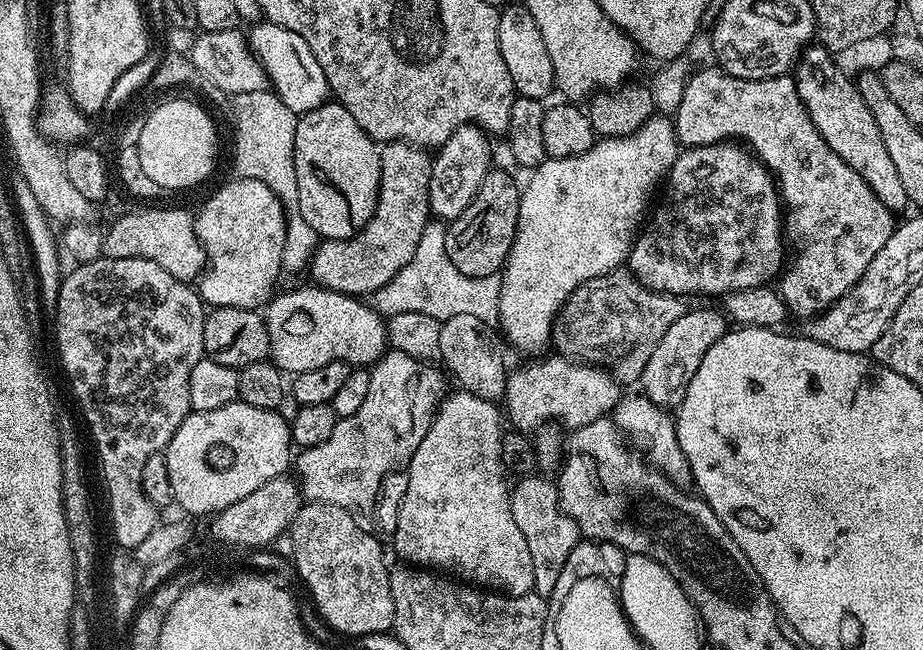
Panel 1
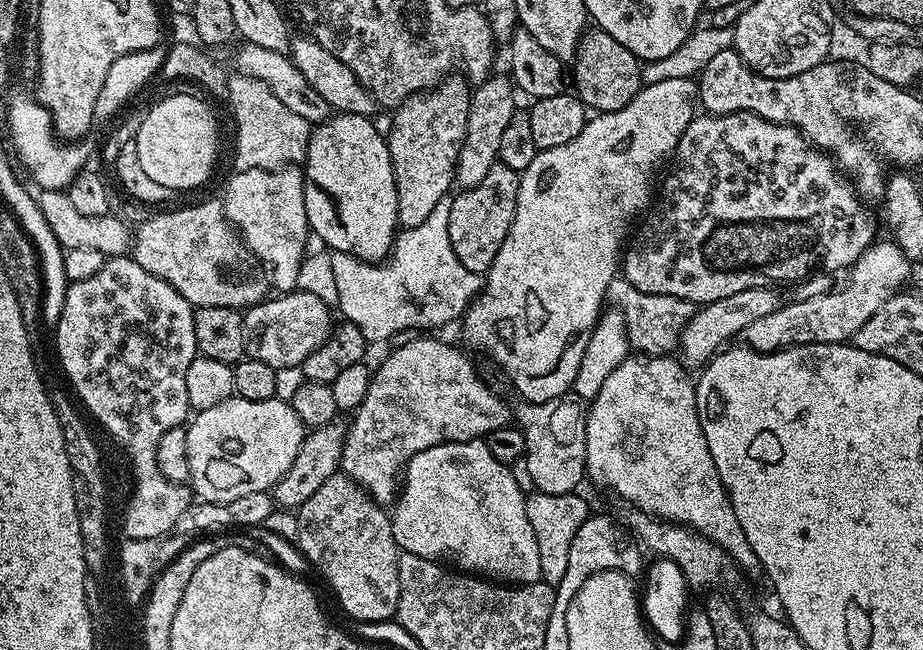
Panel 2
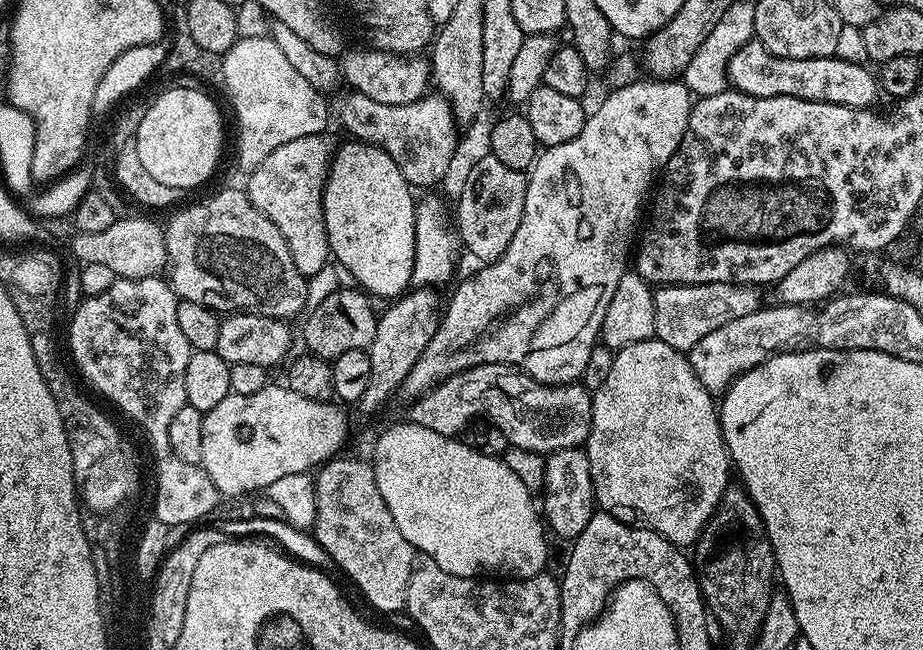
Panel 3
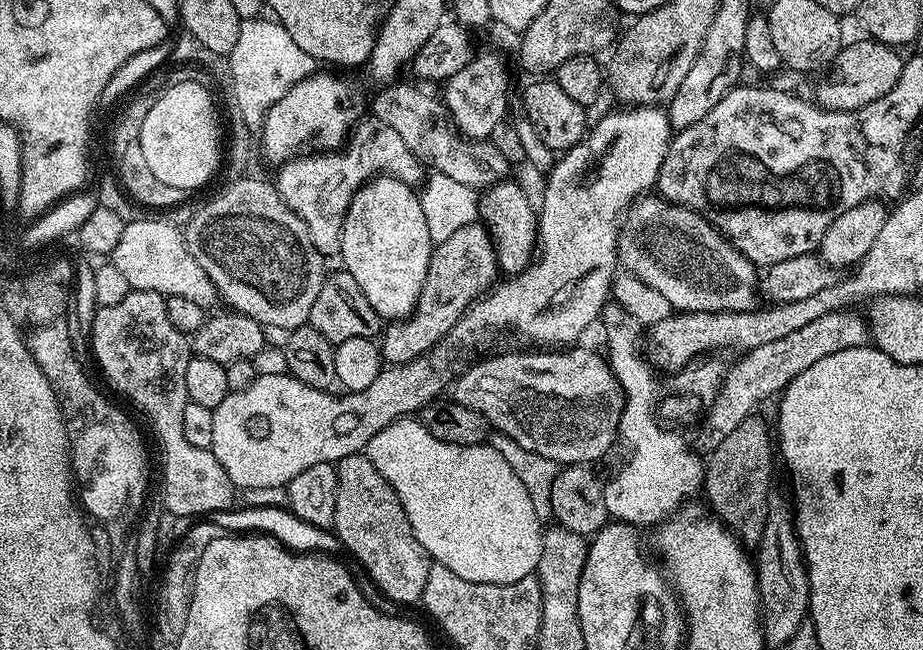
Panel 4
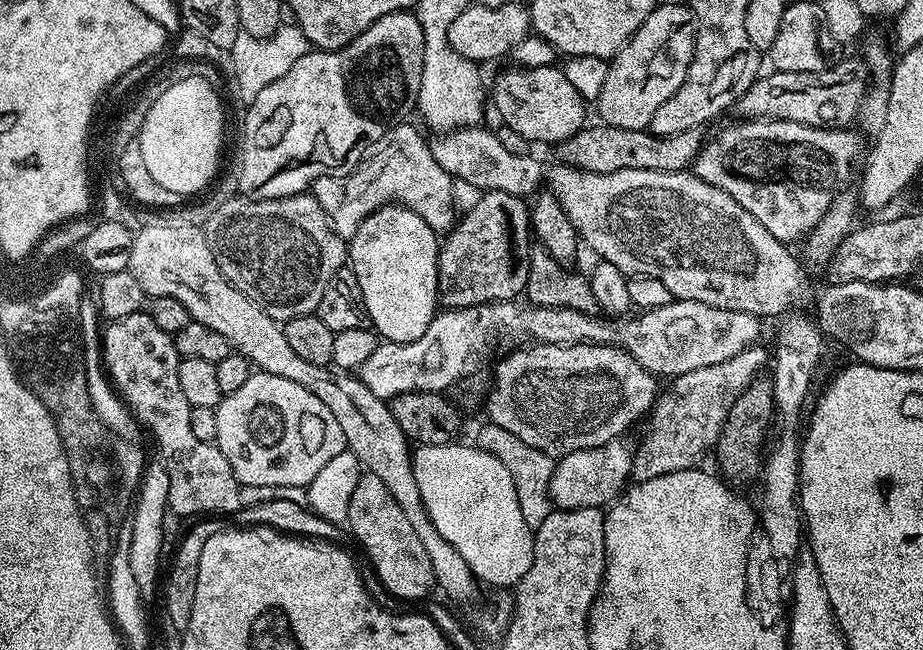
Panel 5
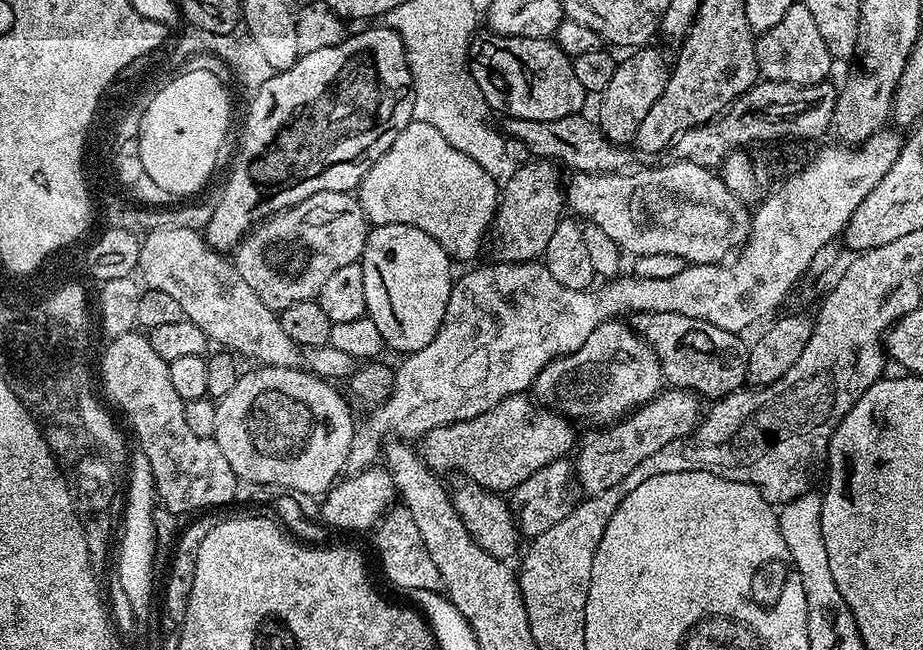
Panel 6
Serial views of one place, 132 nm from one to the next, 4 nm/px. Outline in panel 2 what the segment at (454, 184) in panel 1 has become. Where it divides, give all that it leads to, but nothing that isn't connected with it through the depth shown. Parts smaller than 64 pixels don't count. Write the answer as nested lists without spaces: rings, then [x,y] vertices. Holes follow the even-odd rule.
[[[493,74],[487,80],[479,81],[475,85],[470,102],[470,118],[466,118],[466,134],[456,159],[455,183],[461,189],[478,186],[478,182],[486,178],[490,166],[498,163],[502,133],[506,130],[510,118],[518,110],[516,96],[518,97],[518,89],[507,75]]]

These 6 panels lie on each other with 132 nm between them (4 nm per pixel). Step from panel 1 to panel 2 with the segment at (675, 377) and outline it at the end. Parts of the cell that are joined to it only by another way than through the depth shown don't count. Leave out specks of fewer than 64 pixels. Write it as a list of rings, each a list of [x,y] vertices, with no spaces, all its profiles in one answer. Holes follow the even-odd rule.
[[[754,286],[750,290],[741,290],[739,294],[730,294],[727,298],[718,298],[718,302],[710,302],[699,307],[694,318],[684,327],[680,335],[678,356],[684,368],[703,369],[727,342],[739,337],[740,332],[746,330],[746,326],[750,326],[758,318],[774,314],[774,310],[782,303],[780,292],[781,289],[776,286],[771,288]],[[732,338],[733,340],[730,340]]]

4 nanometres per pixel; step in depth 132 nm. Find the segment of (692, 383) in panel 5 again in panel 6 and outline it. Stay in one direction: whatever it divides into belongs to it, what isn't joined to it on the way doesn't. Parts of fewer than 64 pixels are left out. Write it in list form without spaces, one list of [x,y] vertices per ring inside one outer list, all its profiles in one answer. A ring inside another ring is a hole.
[[[672,386],[667,390],[661,391],[656,399],[633,411],[629,415],[632,416],[629,420],[614,425],[609,432],[598,433],[593,440],[585,442],[580,457],[574,460],[574,476],[577,481],[580,479],[585,493],[601,492],[618,482],[622,482],[622,478],[626,478],[626,474],[630,474],[630,470],[634,470],[634,466],[638,466],[638,462],[646,462],[646,458],[650,458],[650,454],[654,454],[654,450],[660,450],[662,446],[666,446],[672,440],[682,439],[700,423],[702,419],[701,401],[693,393],[685,392],[682,388]]]

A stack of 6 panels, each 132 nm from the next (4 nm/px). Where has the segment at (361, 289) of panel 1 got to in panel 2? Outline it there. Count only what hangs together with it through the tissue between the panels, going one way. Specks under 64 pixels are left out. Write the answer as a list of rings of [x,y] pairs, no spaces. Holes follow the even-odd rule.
[[[449,74],[433,88],[406,98],[391,113],[392,129],[387,129],[386,139],[398,190],[401,229],[424,222],[430,210],[453,191],[456,159],[466,134],[466,118],[470,118],[472,94],[473,89],[463,75]]]

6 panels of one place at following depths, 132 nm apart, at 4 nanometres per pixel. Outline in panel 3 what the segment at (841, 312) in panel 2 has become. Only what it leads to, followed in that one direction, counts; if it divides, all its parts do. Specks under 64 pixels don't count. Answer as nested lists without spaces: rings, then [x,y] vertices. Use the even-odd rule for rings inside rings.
[[[773,303],[773,308],[762,306],[726,326],[718,326],[706,338],[698,338],[691,350],[698,381],[711,394],[723,393],[746,370],[766,362],[781,352],[795,352],[813,339],[817,313],[807,304]]]

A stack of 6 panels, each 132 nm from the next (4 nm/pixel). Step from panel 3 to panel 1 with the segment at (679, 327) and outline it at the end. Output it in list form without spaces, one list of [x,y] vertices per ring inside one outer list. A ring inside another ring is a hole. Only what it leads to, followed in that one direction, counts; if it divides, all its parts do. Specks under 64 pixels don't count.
[[[621,266],[586,281],[570,294],[552,324],[550,344],[561,356],[603,368],[621,386],[635,385],[650,362],[650,354],[654,354],[654,346],[662,342],[662,334],[684,311],[686,304],[681,297],[650,290]]]

